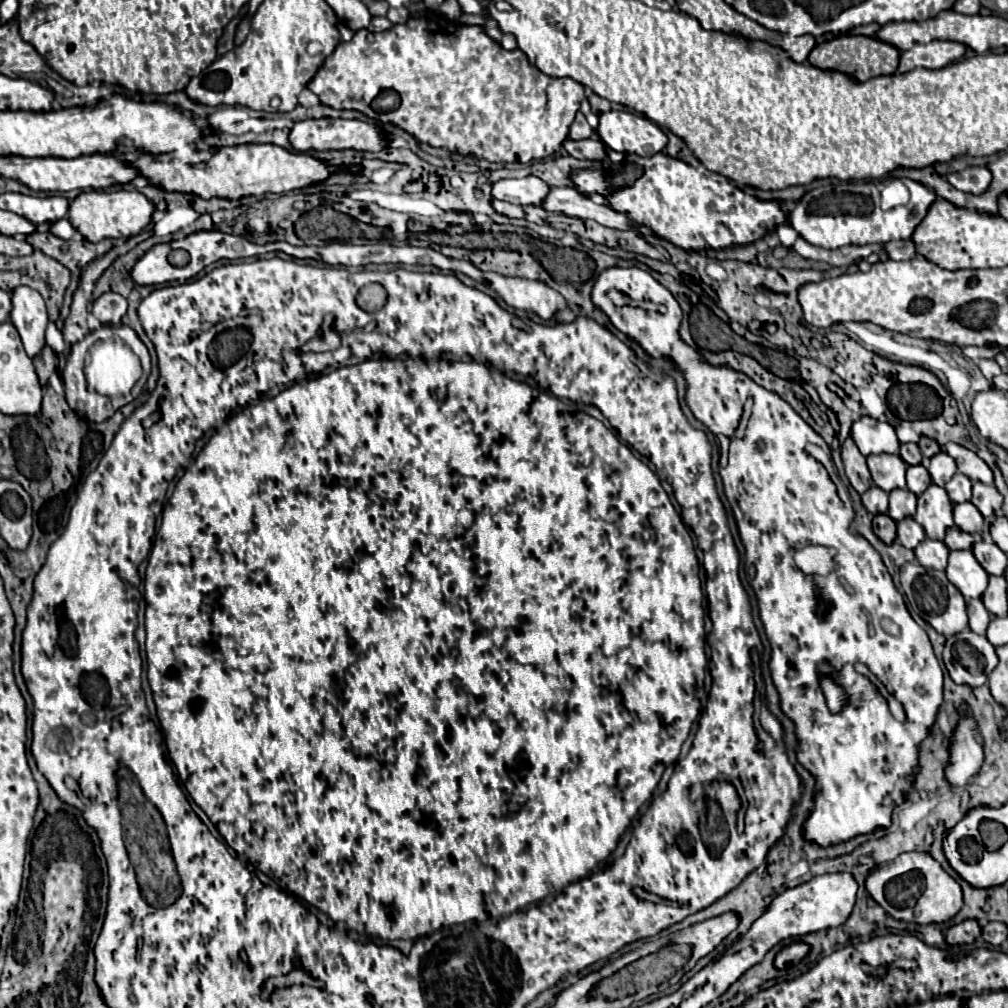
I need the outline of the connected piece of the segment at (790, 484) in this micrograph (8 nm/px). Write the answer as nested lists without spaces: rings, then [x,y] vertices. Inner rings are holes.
[[[636,266],[604,270],[594,284],[592,300],[602,312],[606,312],[606,316],[618,330],[634,338],[650,356],[674,358],[674,362],[682,366],[682,372],[686,374],[688,382],[686,402],[692,414],[702,424],[706,424],[710,432],[732,438],[742,418],[744,402],[746,398],[752,398],[752,416],[748,422],[746,436],[742,440],[730,442],[730,458],[727,466],[719,470],[719,475],[726,498],[734,508],[734,518],[744,544],[745,564],[747,567],[756,566],[756,578],[752,580],[752,588],[756,592],[760,620],[764,624],[766,638],[772,648],[770,674],[780,694],[780,708],[796,726],[796,760],[816,780],[814,806],[808,820],[804,822],[802,838],[806,842],[814,842],[822,848],[828,848],[844,844],[860,834],[874,834],[880,828],[888,828],[886,818],[890,820],[890,812],[884,812],[888,808],[882,806],[882,798],[886,798],[894,790],[894,784],[904,774],[912,772],[912,766],[918,764],[918,746],[930,734],[930,728],[934,726],[938,708],[942,704],[942,668],[934,656],[928,634],[910,616],[904,598],[896,590],[892,576],[888,574],[880,554],[870,546],[870,542],[864,536],[850,530],[850,524],[854,520],[852,504],[840,500],[826,468],[806,452],[806,444],[826,446],[824,440],[778,394],[758,386],[746,374],[734,372],[730,368],[714,368],[702,362],[702,358],[698,358],[698,354],[694,354],[694,350],[690,350],[690,346],[686,346],[680,340],[679,328],[683,313],[679,303],[647,271]],[[612,288],[620,290],[632,300],[644,298],[654,304],[664,304],[668,310],[666,314],[660,314],[632,306],[618,308],[614,306],[614,302],[608,302],[606,296],[606,292]],[[806,544],[826,544],[834,548],[834,558],[840,568],[833,570],[826,577],[805,575],[797,568],[792,556],[798,548],[804,548]],[[825,604],[828,611],[822,615],[818,610],[822,610]],[[824,660],[828,660],[838,670],[838,674],[842,674],[842,686],[850,690],[850,706],[842,714],[830,714],[826,700],[822,698],[814,666]],[[856,662],[866,664],[876,674],[876,678],[886,686],[886,690],[904,706],[906,724],[900,724],[892,718],[884,696],[866,676],[854,670]],[[788,668],[794,668],[796,676],[790,678]]]

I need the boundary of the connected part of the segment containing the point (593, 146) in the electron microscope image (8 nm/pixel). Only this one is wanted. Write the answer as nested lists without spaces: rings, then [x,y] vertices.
[[[566,138],[562,142],[562,148],[578,160],[602,160],[604,154],[606,154],[606,150],[604,150],[604,146],[598,138],[586,138],[586,140]]]

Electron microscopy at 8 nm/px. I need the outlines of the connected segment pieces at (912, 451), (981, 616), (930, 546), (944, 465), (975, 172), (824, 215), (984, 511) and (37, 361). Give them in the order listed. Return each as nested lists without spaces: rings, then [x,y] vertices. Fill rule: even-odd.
[[[908,442],[908,444],[902,444],[900,446],[900,458],[906,464],[910,464],[910,466],[922,462],[922,454],[920,454],[920,450],[918,450],[918,446],[914,442]]]
[[[980,598],[968,600],[968,618],[970,618],[970,630],[976,634],[986,634],[986,628],[990,624],[990,614],[984,608]]]
[[[924,540],[918,544],[918,548],[914,550],[918,564],[922,564],[924,568],[934,568],[934,570],[946,570],[948,564],[948,546],[944,542],[934,542],[934,540]]]
[[[940,450],[936,456],[932,456],[928,460],[928,472],[936,486],[944,486],[954,476],[956,462],[954,462],[954,458],[948,456],[946,450]]]
[[[972,166],[972,168],[966,168],[962,172],[950,172],[950,174],[946,174],[946,180],[954,188],[958,188],[962,192],[982,194],[988,188],[992,176],[990,176],[990,172],[984,166]]]
[[[902,178],[902,182],[910,190],[910,202],[906,206],[898,206],[892,210],[880,208],[880,184],[878,182],[840,182],[830,186],[820,186],[802,196],[796,208],[790,212],[790,226],[800,232],[810,244],[820,248],[840,248],[846,244],[884,244],[888,240],[906,240],[914,232],[914,228],[926,216],[930,204],[936,200],[934,190],[928,186],[914,182],[910,178]]]
[[[974,482],[972,486],[972,500],[970,500],[984,518],[1000,512],[1002,508],[1002,494],[994,488],[994,486],[988,486],[988,484],[978,484]]]
[[[44,346],[42,352],[38,356],[34,356],[34,366],[36,366],[36,374],[40,378],[40,384],[46,386],[48,376],[56,370],[56,354],[52,352],[50,346]]]

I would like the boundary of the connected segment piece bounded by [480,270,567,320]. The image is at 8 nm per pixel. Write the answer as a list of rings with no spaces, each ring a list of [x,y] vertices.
[[[480,270],[480,282],[488,282],[488,286],[512,308],[528,310],[538,314],[540,318],[548,320],[554,316],[556,310],[567,307],[564,296],[544,282],[536,280],[524,280],[524,278],[510,278],[496,272],[482,272]]]

